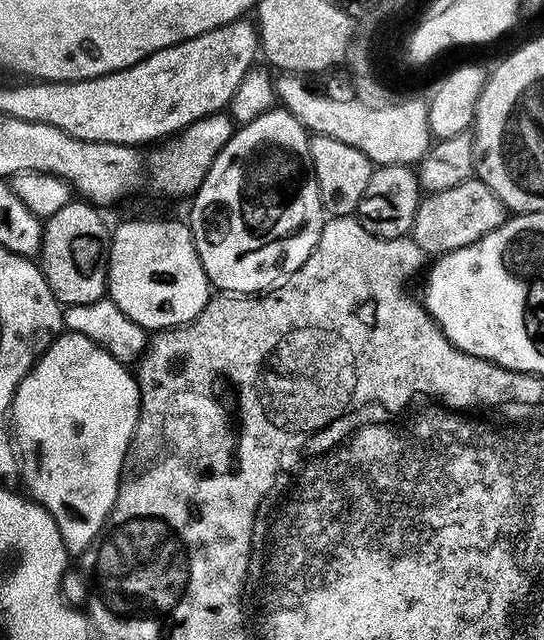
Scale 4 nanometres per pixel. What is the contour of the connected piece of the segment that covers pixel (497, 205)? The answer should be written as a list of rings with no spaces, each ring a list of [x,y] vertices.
[[[475,177],[464,181],[464,185],[444,189],[444,193],[426,195],[416,209],[416,221],[410,235],[427,256],[437,257],[480,241],[488,233],[503,227],[507,218],[508,209],[500,197],[496,197],[496,193],[492,193],[482,179]]]

